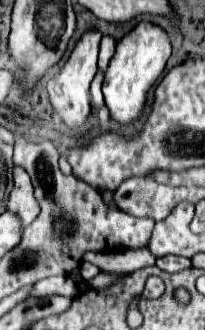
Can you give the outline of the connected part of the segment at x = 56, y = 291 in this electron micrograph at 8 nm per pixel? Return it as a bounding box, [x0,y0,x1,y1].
[30,277,80,299]

